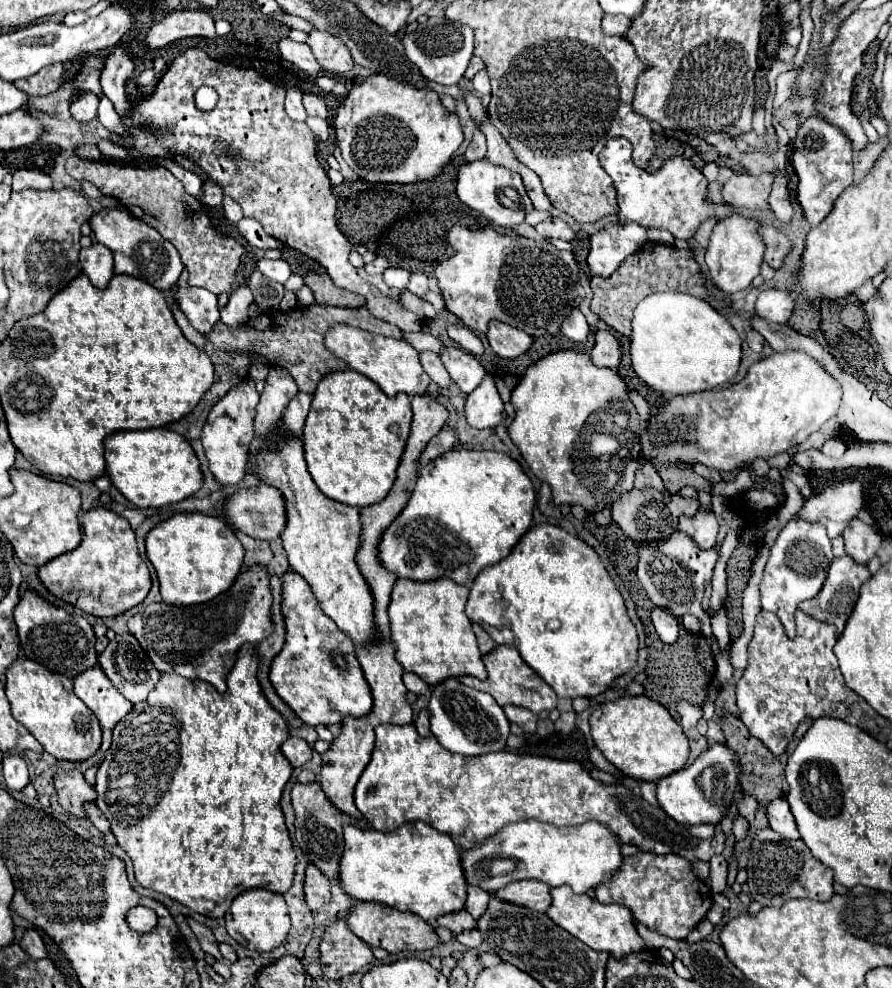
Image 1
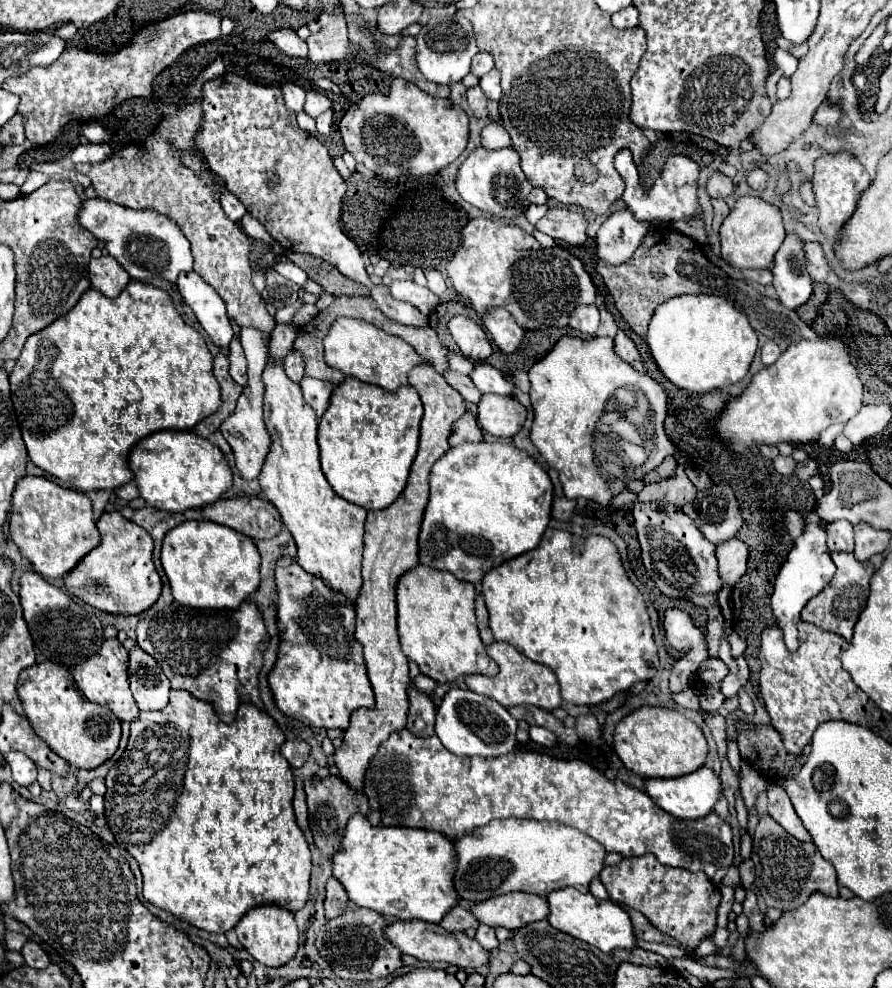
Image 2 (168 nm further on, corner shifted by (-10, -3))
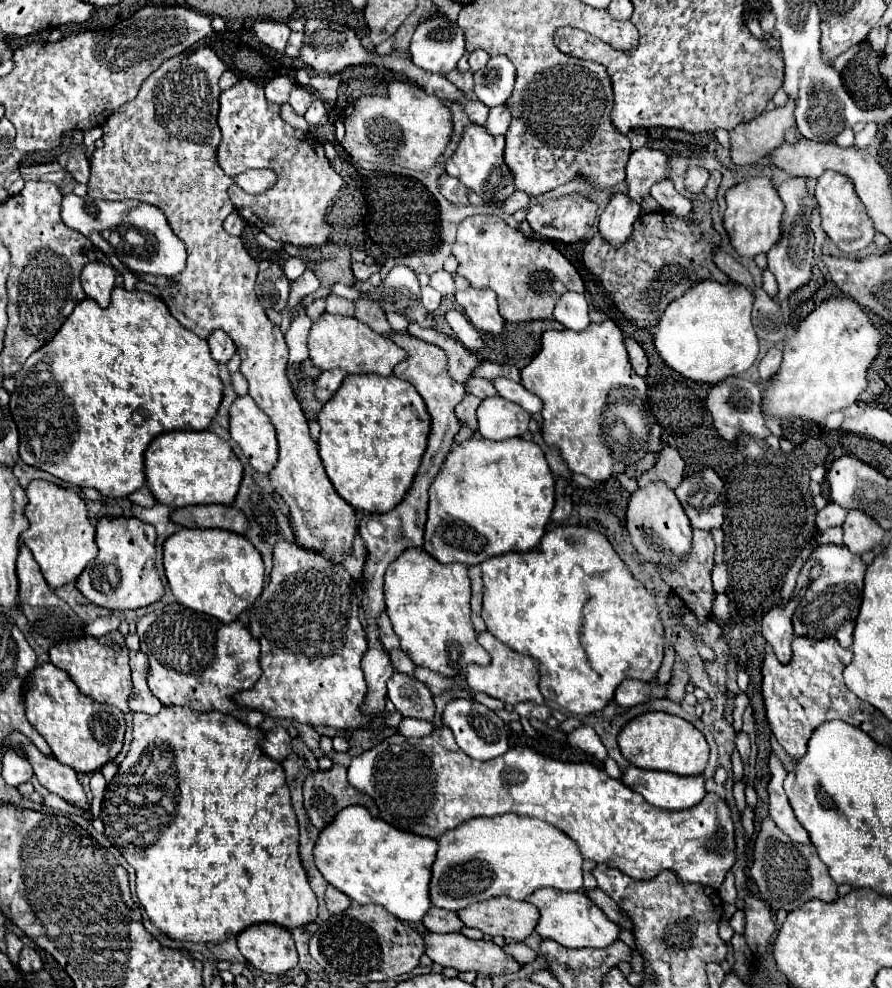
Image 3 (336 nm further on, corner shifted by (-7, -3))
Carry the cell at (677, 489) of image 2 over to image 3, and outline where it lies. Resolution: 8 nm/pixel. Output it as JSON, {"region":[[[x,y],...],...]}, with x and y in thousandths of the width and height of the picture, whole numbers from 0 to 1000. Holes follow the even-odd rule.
{"region":[[[743,451],[737,460],[734,472],[723,476],[716,482],[716,492],[725,492],[728,488],[743,486],[750,494],[757,496],[766,486],[766,474],[768,474],[768,470],[766,470],[761,455],[754,451]]]}

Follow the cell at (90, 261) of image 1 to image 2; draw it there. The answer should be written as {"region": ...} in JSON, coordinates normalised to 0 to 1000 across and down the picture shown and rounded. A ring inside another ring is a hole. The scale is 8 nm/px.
{"region":[[[121,257],[101,263],[99,279],[101,279],[103,291],[114,296],[121,302],[130,302],[146,285],[146,279],[141,277],[141,273],[137,273],[137,269]]]}

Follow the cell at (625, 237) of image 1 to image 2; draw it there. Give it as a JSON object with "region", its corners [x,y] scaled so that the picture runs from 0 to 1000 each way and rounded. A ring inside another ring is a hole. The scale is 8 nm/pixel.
{"region":[[[704,213],[688,215],[670,233],[670,261],[686,269],[704,265],[717,249],[720,241],[729,235],[729,231],[731,227],[715,225]]]}

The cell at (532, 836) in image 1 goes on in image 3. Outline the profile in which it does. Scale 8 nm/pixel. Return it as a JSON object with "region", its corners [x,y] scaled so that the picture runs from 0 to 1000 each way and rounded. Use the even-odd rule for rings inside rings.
{"region":[[[582,824],[541,826],[490,848],[492,860],[483,877],[481,909],[497,921],[517,921],[555,907],[589,911],[598,901],[618,897],[624,901],[651,901],[654,866],[649,856],[622,836]]]}

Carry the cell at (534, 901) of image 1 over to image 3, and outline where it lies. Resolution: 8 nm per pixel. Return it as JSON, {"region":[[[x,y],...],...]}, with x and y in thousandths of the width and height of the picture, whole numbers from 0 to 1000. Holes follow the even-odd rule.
{"region":[[[559,907],[537,915],[528,915],[512,923],[524,939],[535,939],[546,947],[564,947],[589,951],[602,937],[604,921],[593,913]]]}

